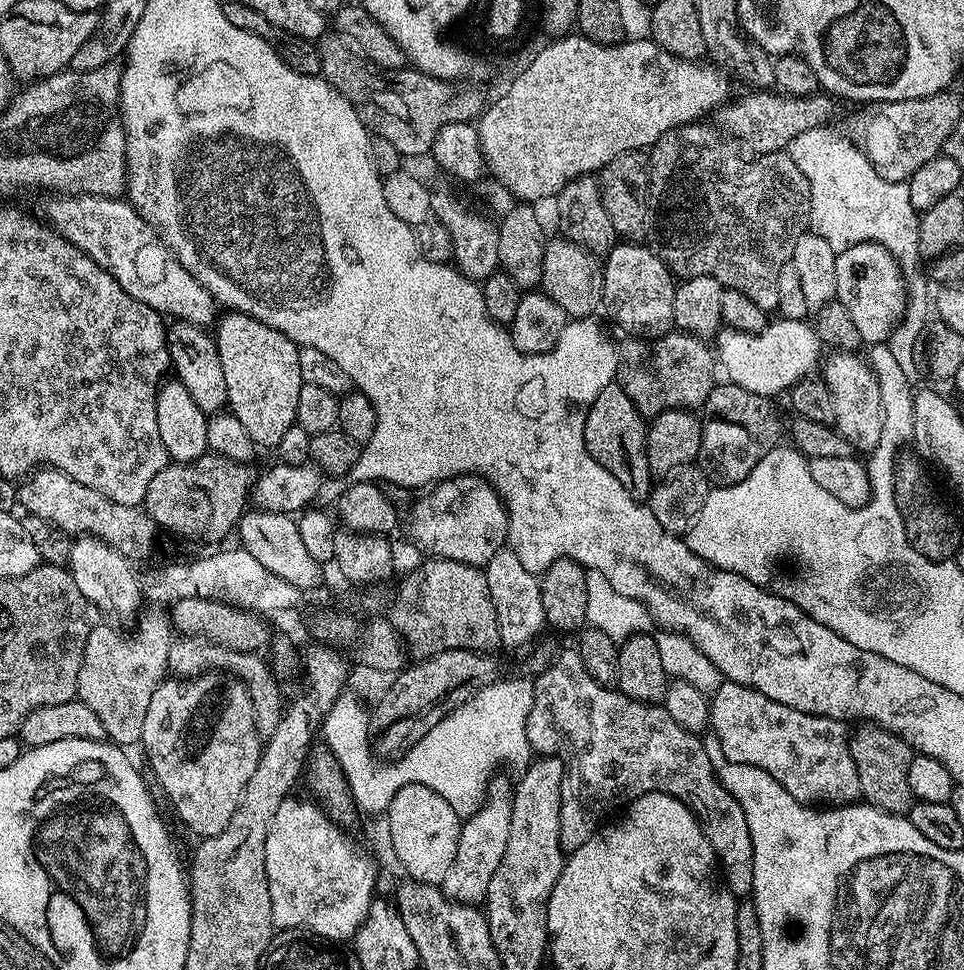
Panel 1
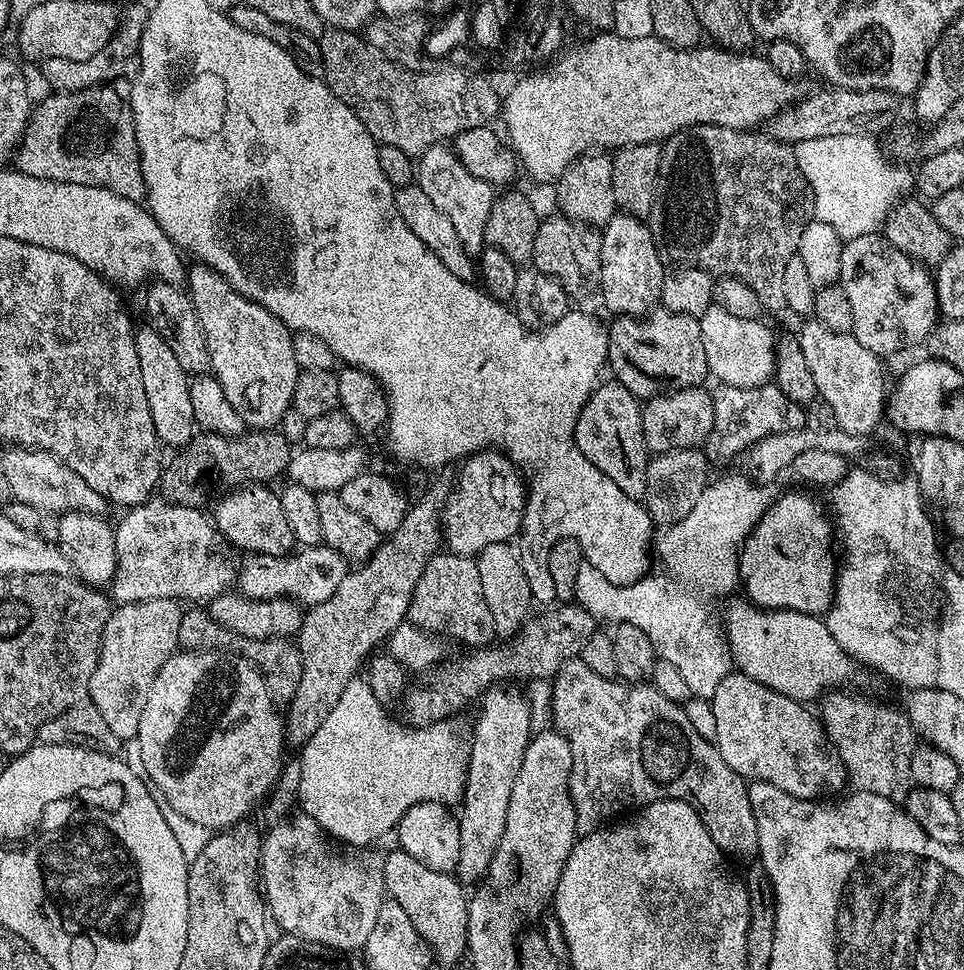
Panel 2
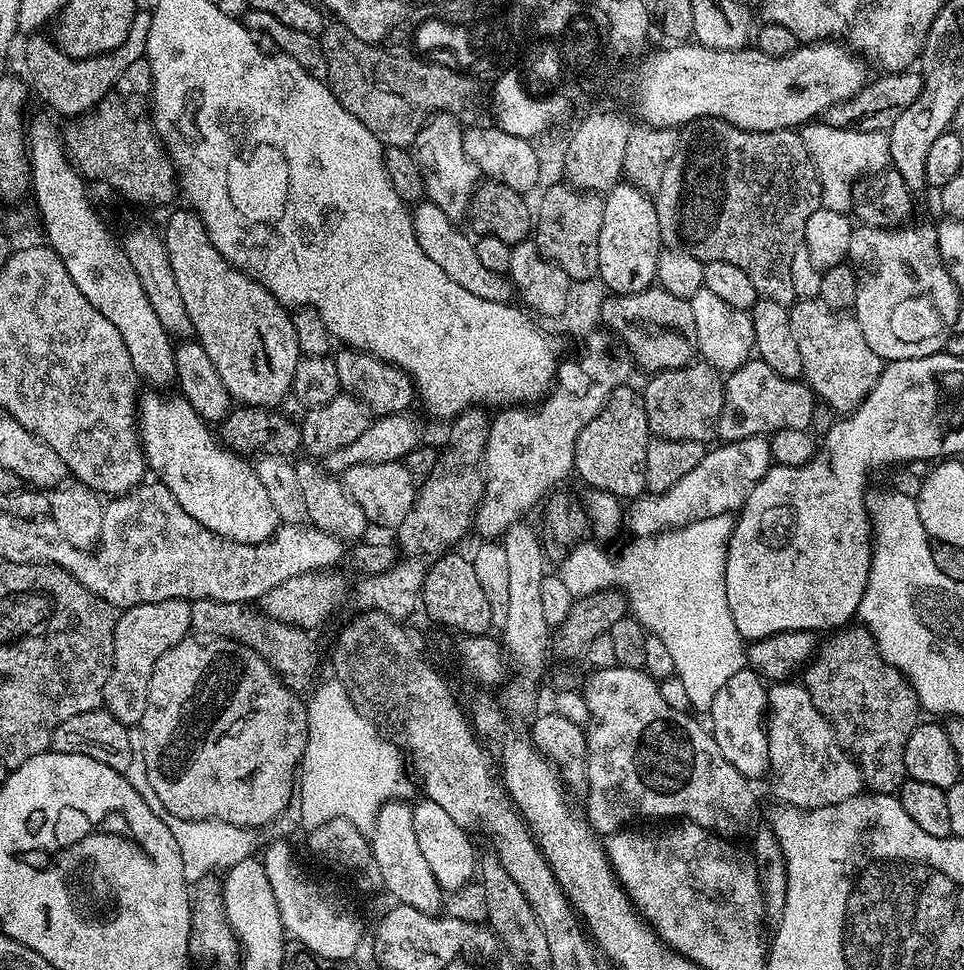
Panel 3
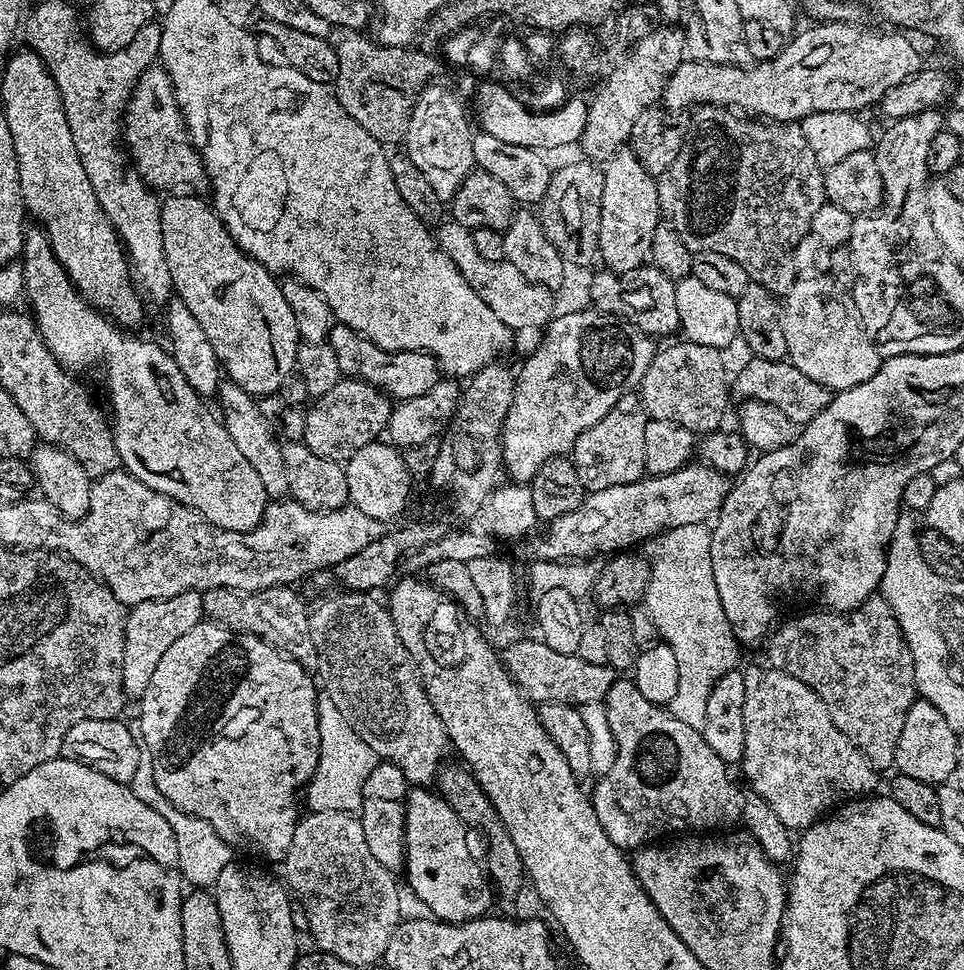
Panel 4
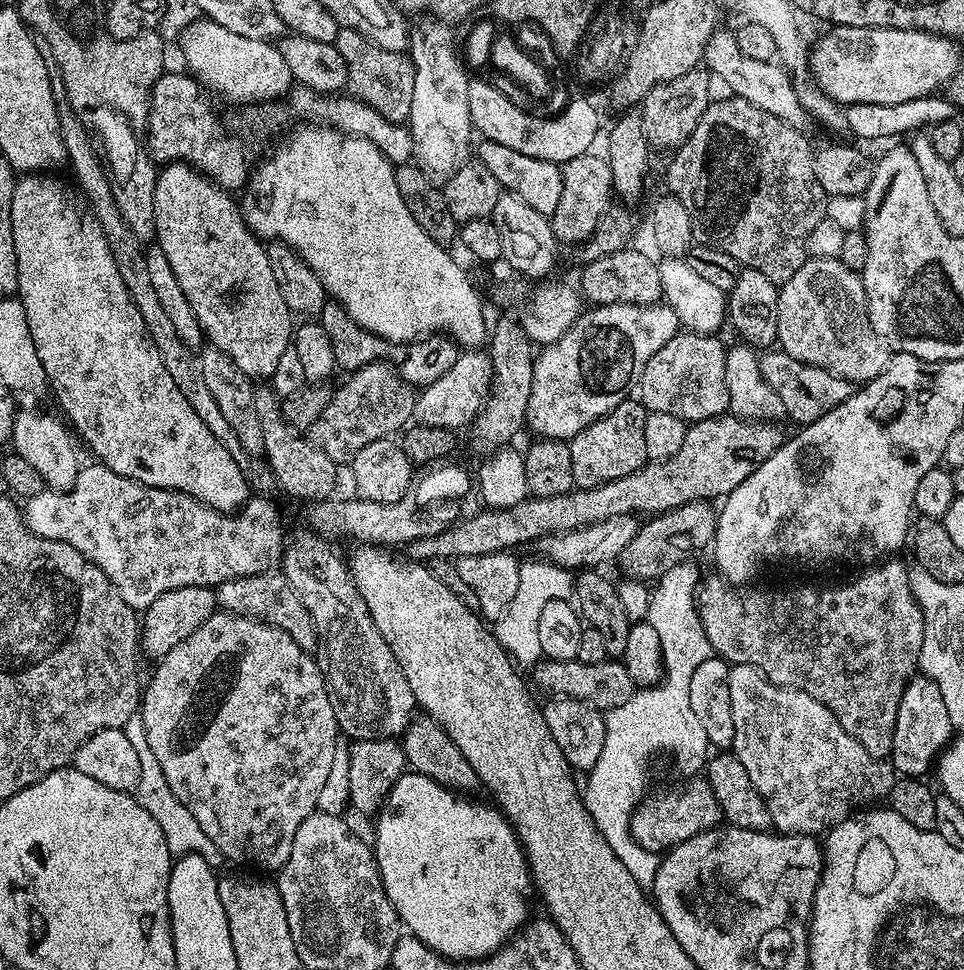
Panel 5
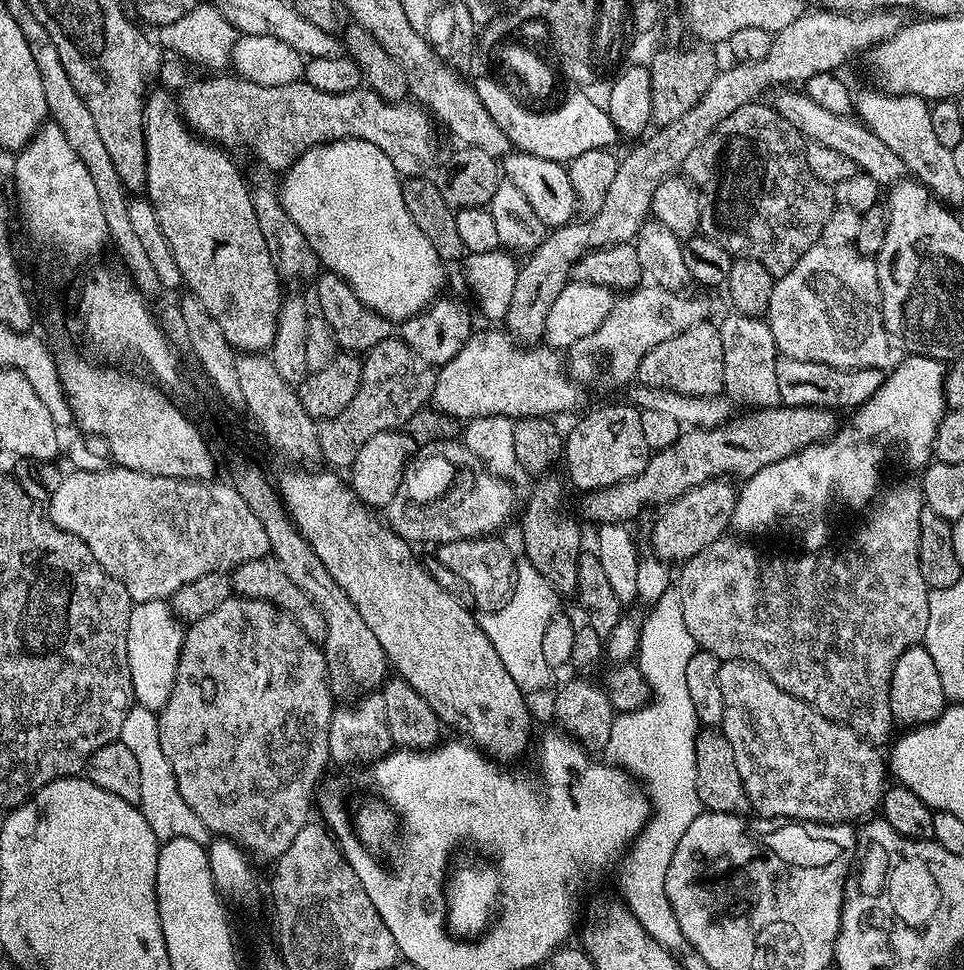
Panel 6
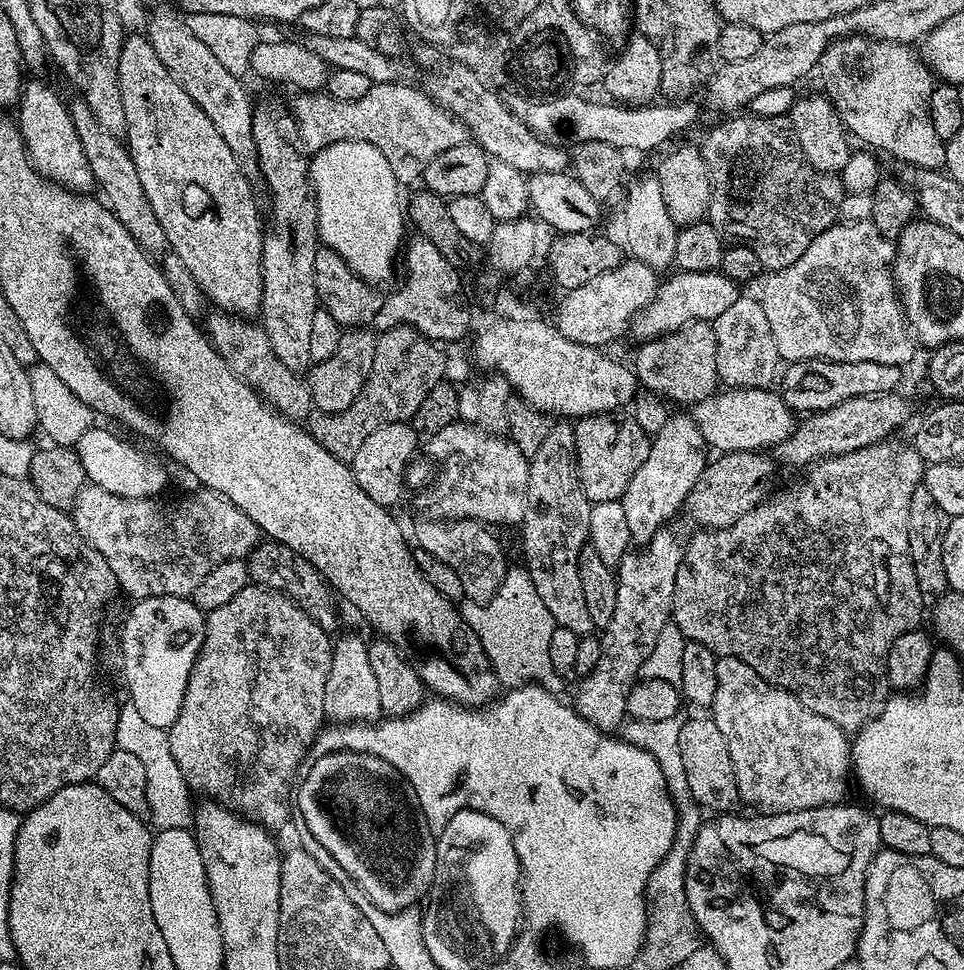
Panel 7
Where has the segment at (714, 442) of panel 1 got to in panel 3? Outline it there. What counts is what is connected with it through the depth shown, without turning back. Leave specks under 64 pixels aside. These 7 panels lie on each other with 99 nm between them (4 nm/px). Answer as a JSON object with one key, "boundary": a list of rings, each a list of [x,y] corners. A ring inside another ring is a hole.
{"boundary":[[[749,358],[740,368],[727,373],[724,380],[724,401],[716,436],[727,442],[764,436],[778,431],[779,428],[808,430],[816,416],[816,404],[818,405],[818,397],[807,383],[782,378],[774,374],[774,370],[766,366],[766,362],[759,358]]]}

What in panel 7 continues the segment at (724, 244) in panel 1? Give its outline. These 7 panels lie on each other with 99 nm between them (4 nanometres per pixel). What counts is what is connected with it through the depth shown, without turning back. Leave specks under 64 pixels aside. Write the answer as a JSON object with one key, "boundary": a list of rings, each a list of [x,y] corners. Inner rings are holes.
{"boundary":[[[736,114],[724,118],[717,128],[709,130],[708,137],[704,144],[699,145],[699,149],[706,162],[712,187],[707,223],[715,226],[721,236],[733,236],[733,241],[754,250],[754,254],[758,254],[761,269],[773,273],[798,262],[798,258],[806,254],[806,246],[810,246],[818,234],[837,223],[842,198],[846,194],[840,177],[814,170],[814,166],[804,160],[796,136],[792,133],[792,125],[785,117]]]}

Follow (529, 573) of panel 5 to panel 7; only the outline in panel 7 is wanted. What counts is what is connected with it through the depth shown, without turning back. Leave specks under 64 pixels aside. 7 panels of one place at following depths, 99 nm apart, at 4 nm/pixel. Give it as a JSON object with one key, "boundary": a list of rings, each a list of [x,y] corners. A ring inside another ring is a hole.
{"boundary":[[[523,565],[509,567],[502,586],[490,602],[478,604],[467,599],[461,603],[460,609],[463,620],[482,642],[493,672],[503,685],[520,687],[522,684],[537,684],[547,692],[563,693],[565,679],[551,665],[549,650],[556,623],[542,598],[538,597],[533,580]]]}

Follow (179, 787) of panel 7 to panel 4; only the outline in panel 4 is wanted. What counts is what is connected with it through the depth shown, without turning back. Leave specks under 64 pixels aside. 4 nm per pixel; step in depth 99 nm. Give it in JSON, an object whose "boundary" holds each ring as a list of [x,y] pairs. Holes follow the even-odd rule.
{"boundary":[[[147,754],[141,755],[138,770],[134,770],[134,778],[130,787],[141,802],[146,802],[146,806],[150,806],[150,810],[162,814],[162,818],[166,818],[166,822],[170,822],[170,830],[174,830],[174,842],[178,846],[178,866],[181,877],[187,883],[189,880],[193,889],[211,889],[215,885],[218,874],[222,874],[222,869],[227,864],[233,863],[233,848],[222,838],[218,838],[218,834],[214,830],[214,826],[210,826],[210,822],[202,822],[202,818],[194,818],[182,810],[178,810],[164,797],[162,790],[158,790],[158,786],[154,782],[154,766],[150,766],[150,758]]]}

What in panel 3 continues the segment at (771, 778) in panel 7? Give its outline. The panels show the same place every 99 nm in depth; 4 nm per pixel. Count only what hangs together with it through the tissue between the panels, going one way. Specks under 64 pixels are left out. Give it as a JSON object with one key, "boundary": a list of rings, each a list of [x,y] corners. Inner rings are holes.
{"boundary":[[[776,682],[767,689],[768,691],[768,711],[766,713],[766,731],[768,734],[768,755],[766,759],[766,768],[772,772],[772,792],[777,796],[781,805],[789,808],[821,808],[822,806],[834,806],[838,802],[846,802],[846,798],[854,798],[865,791],[864,779],[858,770],[858,766],[852,761],[851,756],[836,743],[836,736],[832,733],[832,727],[826,722],[826,718],[816,709],[810,694],[804,689],[803,683],[796,682]]]}

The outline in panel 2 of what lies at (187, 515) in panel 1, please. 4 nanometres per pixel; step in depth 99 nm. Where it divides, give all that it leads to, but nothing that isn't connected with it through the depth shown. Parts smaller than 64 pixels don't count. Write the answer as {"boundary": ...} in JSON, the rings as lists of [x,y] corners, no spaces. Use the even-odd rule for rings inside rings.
{"boundary":[[[248,430],[242,436],[222,436],[200,432],[180,451],[172,461],[163,465],[160,473],[159,491],[171,504],[191,505],[200,492],[200,483],[209,476],[224,490],[241,486],[267,485],[275,476],[283,477],[294,451],[294,444],[279,430]]]}

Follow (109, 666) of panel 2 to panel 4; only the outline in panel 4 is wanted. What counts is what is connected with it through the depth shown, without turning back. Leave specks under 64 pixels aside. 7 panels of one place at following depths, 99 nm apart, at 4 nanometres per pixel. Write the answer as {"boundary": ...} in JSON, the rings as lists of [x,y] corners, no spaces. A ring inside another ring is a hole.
{"boundary":[[[183,592],[174,598],[162,598],[134,604],[128,608],[128,617],[124,623],[124,653],[122,654],[122,686],[125,697],[139,698],[150,686],[150,677],[158,667],[162,654],[166,654],[170,642],[182,638],[186,630],[199,624],[204,611],[199,592]]]}

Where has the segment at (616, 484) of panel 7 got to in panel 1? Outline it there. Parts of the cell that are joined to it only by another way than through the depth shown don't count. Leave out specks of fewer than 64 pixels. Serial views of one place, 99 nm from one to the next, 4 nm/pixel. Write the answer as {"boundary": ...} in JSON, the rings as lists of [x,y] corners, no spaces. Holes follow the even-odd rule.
{"boundary":[[[613,382],[594,398],[594,406],[590,406],[590,414],[586,418],[584,427],[586,450],[598,462],[598,466],[606,466],[614,478],[622,485],[622,490],[630,494],[630,498],[644,502],[652,493],[654,477],[648,465],[648,451],[646,438],[648,429],[645,417],[630,402],[626,390],[620,388],[619,383]]]}

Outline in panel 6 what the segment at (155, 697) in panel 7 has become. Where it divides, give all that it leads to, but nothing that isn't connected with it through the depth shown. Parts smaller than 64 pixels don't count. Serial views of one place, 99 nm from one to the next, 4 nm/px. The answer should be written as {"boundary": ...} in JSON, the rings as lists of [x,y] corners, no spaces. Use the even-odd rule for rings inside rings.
{"boundary":[[[151,600],[133,607],[130,614],[130,630],[126,638],[130,678],[139,707],[159,713],[174,690],[174,678],[178,674],[178,662],[184,645],[186,628],[172,612],[168,600]]]}

